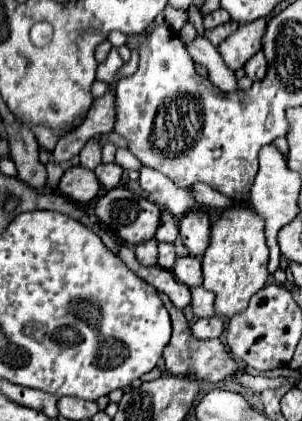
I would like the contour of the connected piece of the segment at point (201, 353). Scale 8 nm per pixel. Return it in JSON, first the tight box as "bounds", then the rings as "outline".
{"bounds":[159,292,237,382],"outline":[[[159,292],[159,298],[163,300],[163,304],[165,304],[165,308],[167,308],[169,316],[171,316],[171,322],[173,322],[173,336],[171,336],[171,342],[165,346],[165,352],[163,352],[167,374],[173,374],[173,376],[197,376],[199,380],[205,378],[205,380],[211,380],[211,382],[221,382],[227,376],[231,376],[237,370],[237,364],[229,356],[229,352],[225,350],[221,340],[219,338],[215,338],[215,340],[199,340],[199,338],[195,338],[191,334],[191,326],[187,324],[187,318],[183,316],[183,312],[179,308],[175,308],[165,294]]]}

